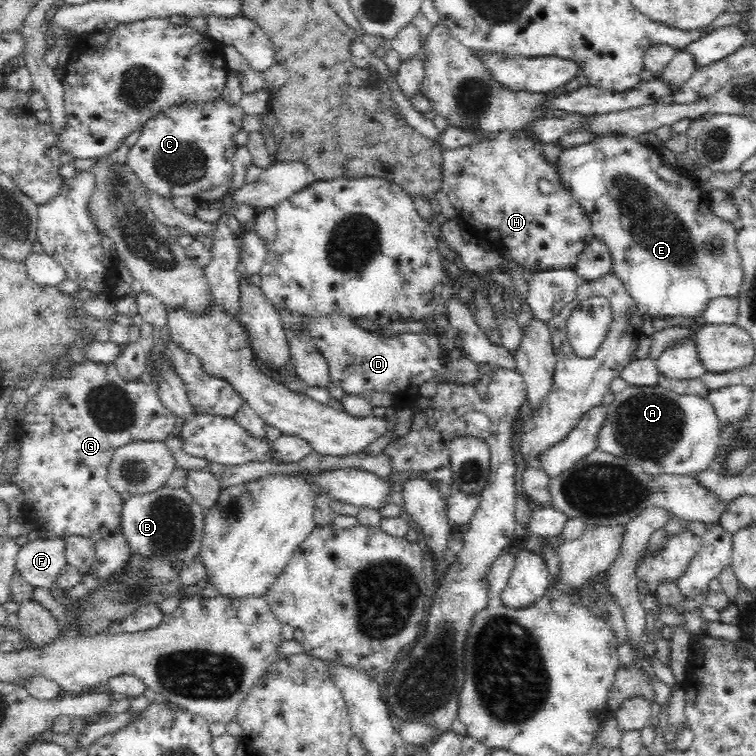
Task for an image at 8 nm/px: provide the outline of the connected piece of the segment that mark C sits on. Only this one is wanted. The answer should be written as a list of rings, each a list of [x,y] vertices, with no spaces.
[[[222,96],[210,103],[166,107],[140,128],[141,136],[130,147],[126,164],[146,189],[167,199],[192,196],[198,204],[204,201],[198,199],[200,192],[231,181],[231,163],[238,149],[234,134],[244,128],[245,116],[240,104],[230,106]]]

